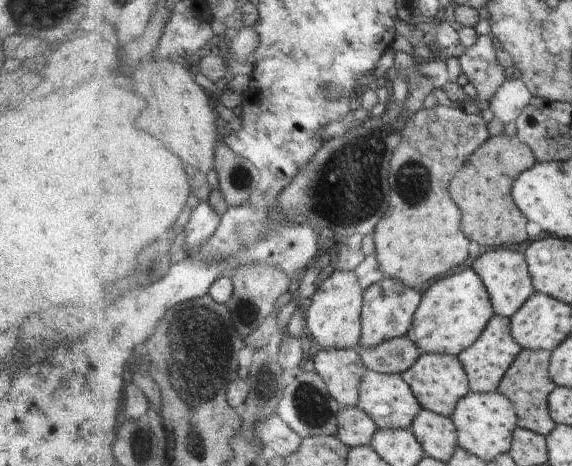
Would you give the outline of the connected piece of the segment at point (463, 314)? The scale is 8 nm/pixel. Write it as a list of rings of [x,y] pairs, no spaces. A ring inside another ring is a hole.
[[[464,270],[436,282],[425,292],[423,303],[415,314],[416,324],[407,335],[425,352],[459,355],[478,342],[495,316],[495,304],[483,277],[474,270]]]

